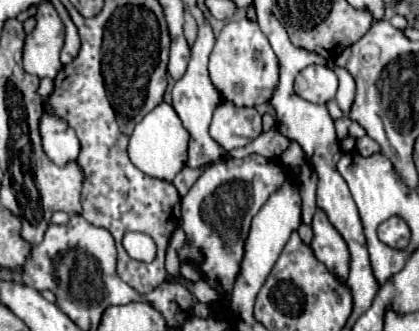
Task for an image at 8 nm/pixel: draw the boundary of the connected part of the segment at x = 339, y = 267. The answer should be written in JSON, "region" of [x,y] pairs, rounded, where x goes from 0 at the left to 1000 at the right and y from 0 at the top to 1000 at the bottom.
{"region":[[[757,631],[747,650],[747,728],[742,728],[742,752],[752,764],[752,776],[776,795],[776,807],[800,825],[809,843],[828,843],[833,831],[833,758],[823,728],[814,722],[814,710],[800,698],[800,686],[785,674],[780,650]]]}

